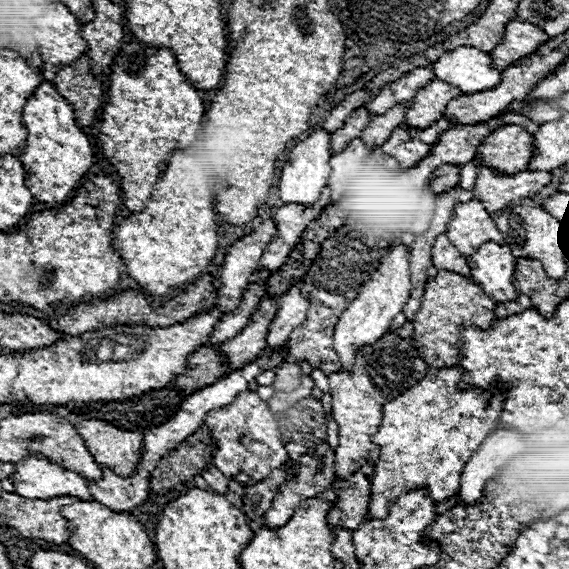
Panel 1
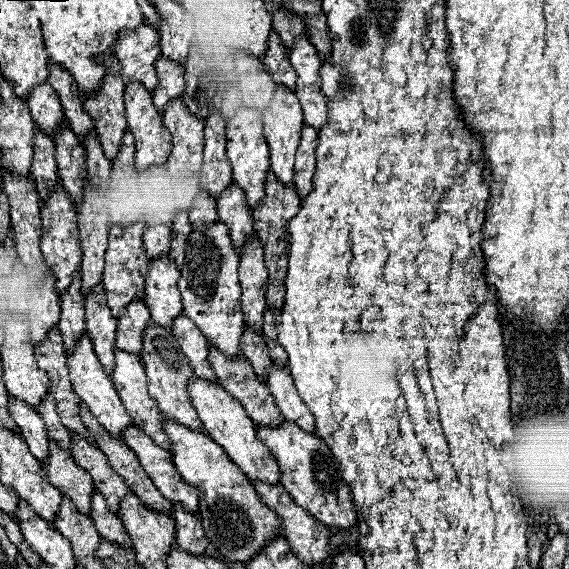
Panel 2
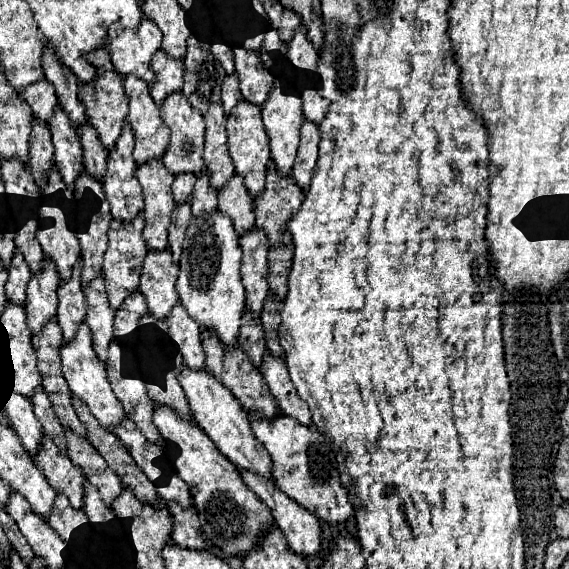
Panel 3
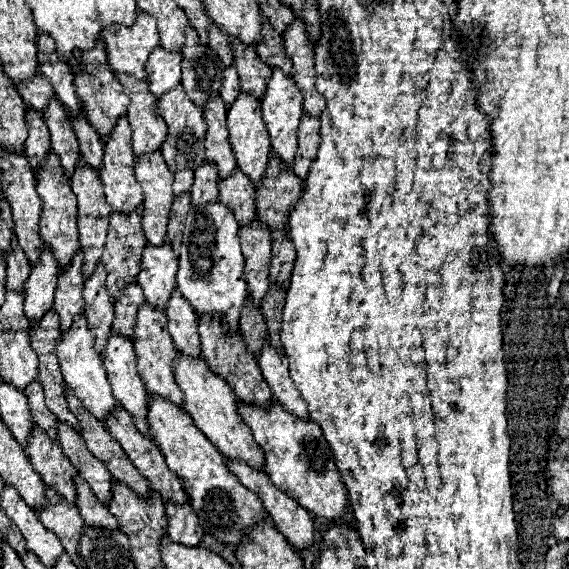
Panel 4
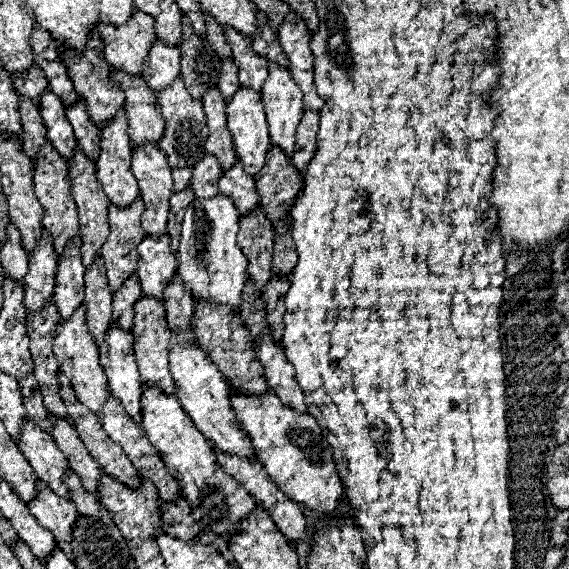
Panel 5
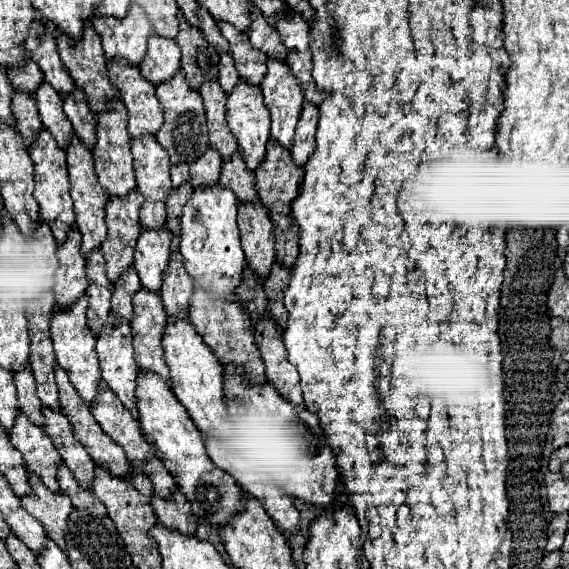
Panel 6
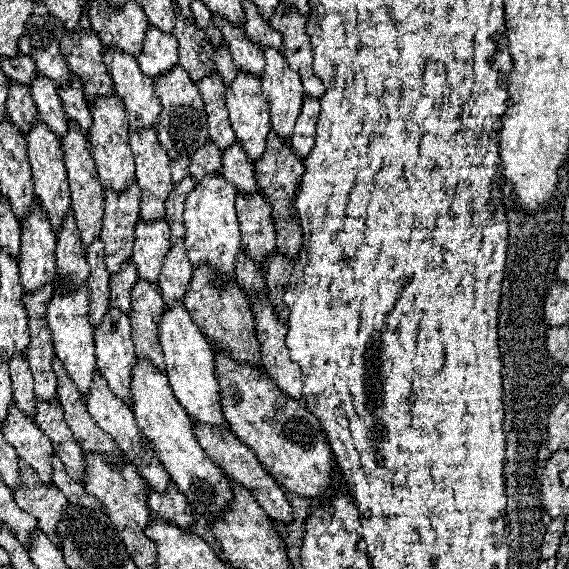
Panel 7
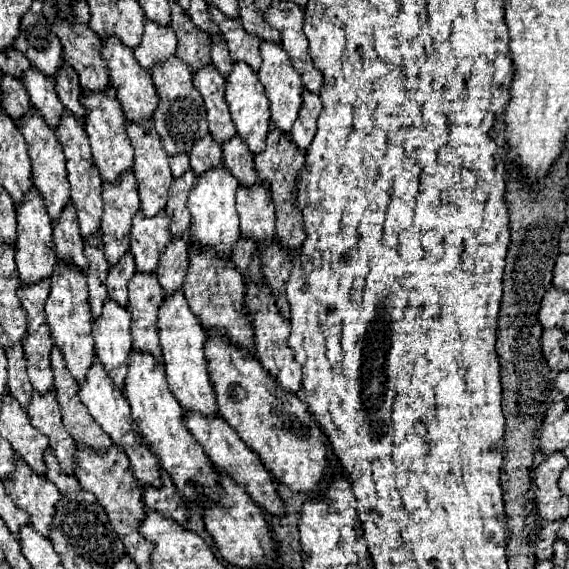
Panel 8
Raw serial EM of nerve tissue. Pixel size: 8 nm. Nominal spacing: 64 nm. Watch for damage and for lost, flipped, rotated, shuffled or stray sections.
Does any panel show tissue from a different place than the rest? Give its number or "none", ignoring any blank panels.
1

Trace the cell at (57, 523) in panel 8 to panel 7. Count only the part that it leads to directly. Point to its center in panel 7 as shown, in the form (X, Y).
(91, 547)

